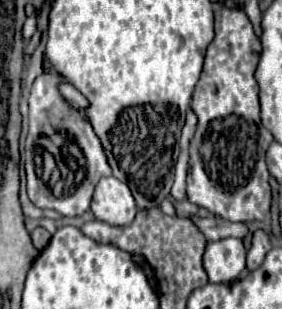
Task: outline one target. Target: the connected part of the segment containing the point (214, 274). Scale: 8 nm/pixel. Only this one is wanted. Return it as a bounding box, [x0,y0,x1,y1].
[204,239,246,283]

